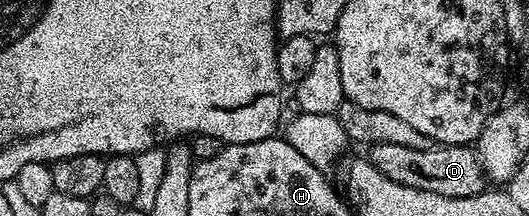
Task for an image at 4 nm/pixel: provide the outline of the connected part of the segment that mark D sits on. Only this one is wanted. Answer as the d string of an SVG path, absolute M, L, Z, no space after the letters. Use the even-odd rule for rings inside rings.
M373 143L370 151L372 151L370 162L378 169L378 173L386 173L390 181L398 181L398 185L410 185L410 189L422 189L426 193L438 193L442 197L474 197L481 195L486 189L486 176L480 164L480 158L468 145L462 147L436 145L431 151L423 151L422 149L406 149L406 145Z

